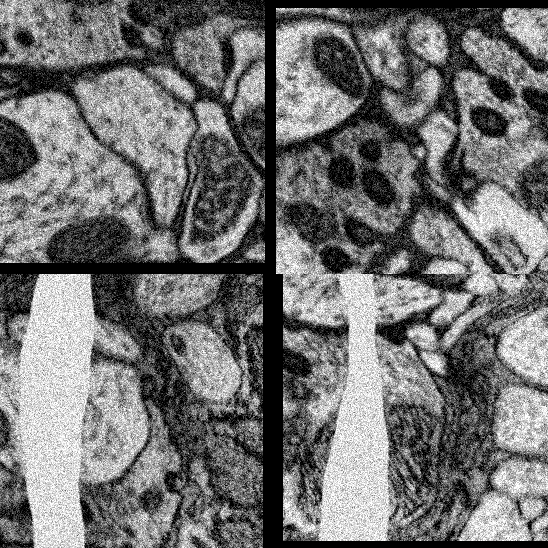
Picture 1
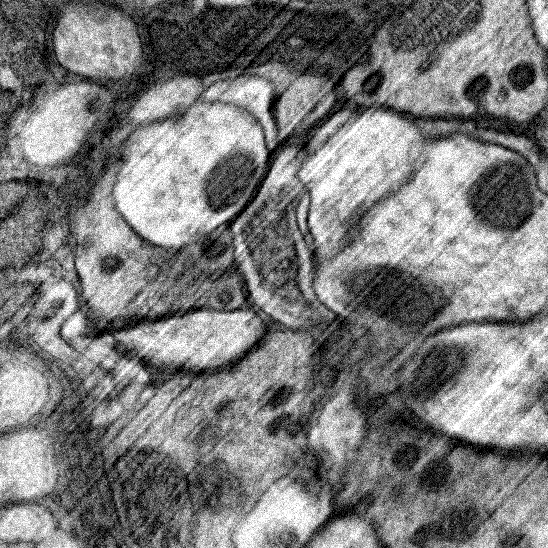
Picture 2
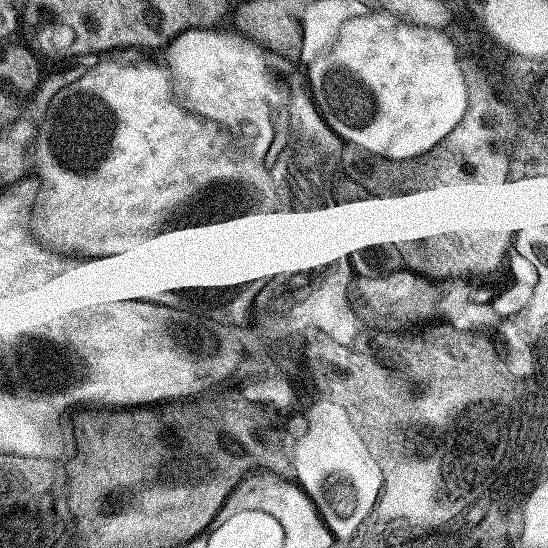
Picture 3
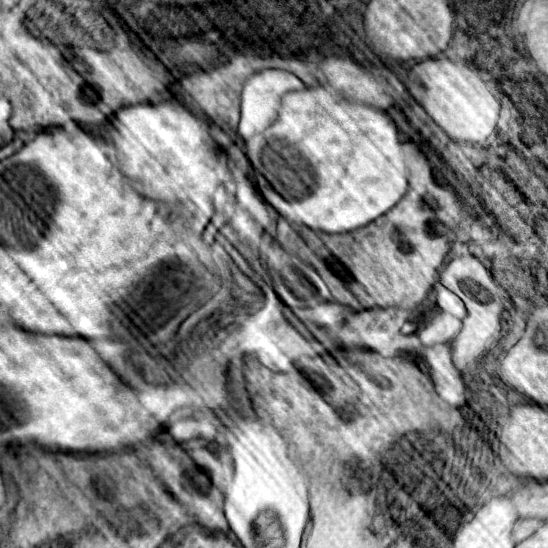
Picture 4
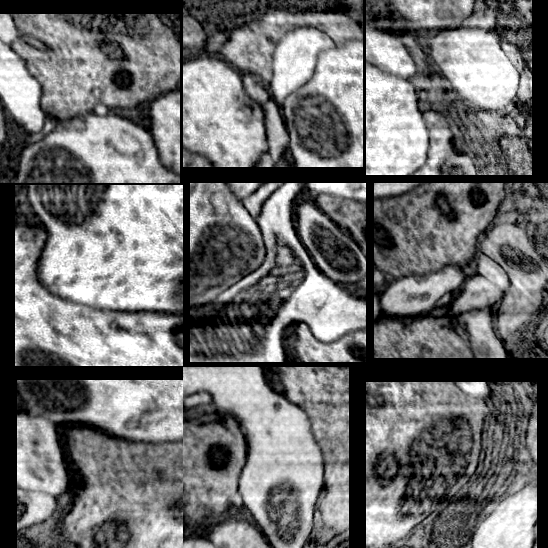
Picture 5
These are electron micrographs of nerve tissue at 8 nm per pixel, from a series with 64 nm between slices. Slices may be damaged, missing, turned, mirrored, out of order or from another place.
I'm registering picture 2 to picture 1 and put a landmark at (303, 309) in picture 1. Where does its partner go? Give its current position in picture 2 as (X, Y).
(221, 354)

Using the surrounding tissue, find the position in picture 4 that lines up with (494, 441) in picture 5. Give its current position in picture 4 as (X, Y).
(475, 448)

